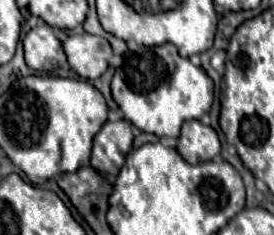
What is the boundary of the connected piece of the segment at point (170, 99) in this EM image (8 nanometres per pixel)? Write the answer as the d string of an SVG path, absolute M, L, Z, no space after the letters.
M161 44L161 46L135 46L123 56L123 66L115 70L113 82L111 82L111 94L117 106L121 108L123 116L143 132L151 132L161 136L177 138L181 132L181 124L187 120L199 120L213 104L213 82L205 74L203 68L193 66L187 58L181 58L177 54L177 48L173 44Z

